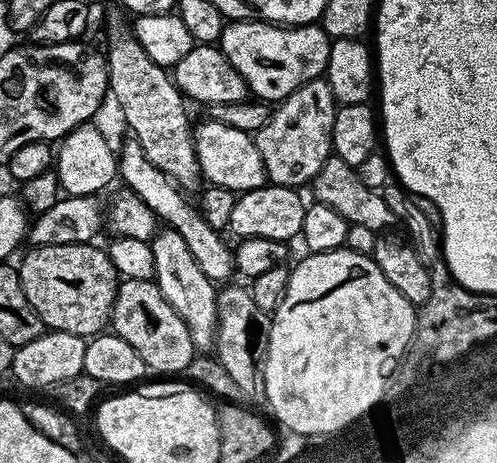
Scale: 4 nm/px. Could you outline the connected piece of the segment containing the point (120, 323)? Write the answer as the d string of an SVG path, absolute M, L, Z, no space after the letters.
M122 279L117 285L117 297L111 317L112 335L123 338L143 358L146 369L153 372L181 372L188 369L195 349L187 322L175 314L171 302L163 298L159 286L153 280Z

